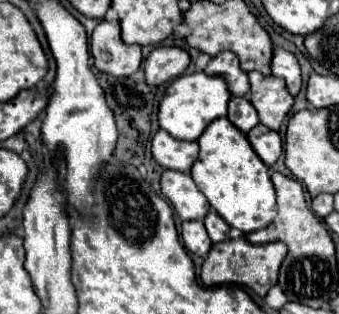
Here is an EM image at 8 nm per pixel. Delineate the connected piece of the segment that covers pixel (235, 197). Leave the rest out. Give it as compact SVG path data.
M222 117L204 129L198 143L200 153L190 169L190 175L216 213L220 213L230 227L242 233L268 227L276 217L276 193L268 167L264 161L260 161L246 135L240 133L240 129L236 129L226 117Z

